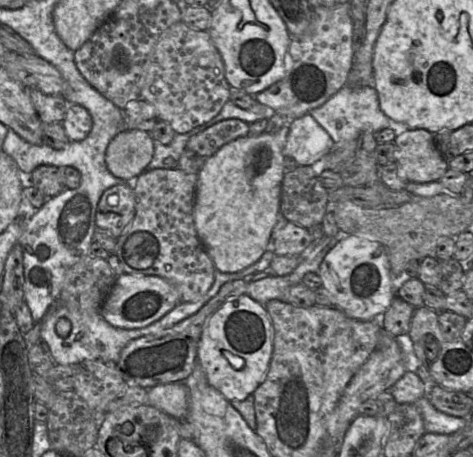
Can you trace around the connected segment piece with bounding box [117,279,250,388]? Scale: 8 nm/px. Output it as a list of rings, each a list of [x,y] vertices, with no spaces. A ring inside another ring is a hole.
[[[245,279],[228,281],[195,314],[154,334],[131,340],[121,350],[117,362],[124,382],[133,386],[152,388],[171,382],[185,381],[197,364],[198,344],[204,324],[225,301],[244,294],[249,283]]]

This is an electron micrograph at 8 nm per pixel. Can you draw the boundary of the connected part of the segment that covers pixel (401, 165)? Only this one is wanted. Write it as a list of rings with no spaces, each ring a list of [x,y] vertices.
[[[406,128],[395,136],[394,161],[398,176],[406,182],[429,183],[438,181],[448,169],[445,158],[426,129]]]

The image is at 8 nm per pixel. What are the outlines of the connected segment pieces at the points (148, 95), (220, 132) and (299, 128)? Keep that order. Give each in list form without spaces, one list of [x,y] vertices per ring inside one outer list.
[[[179,21],[166,29],[156,42],[146,63],[139,97],[154,106],[158,120],[168,122],[175,133],[183,134],[216,116],[229,100],[230,91],[222,58],[211,40],[209,31],[195,30]]]
[[[232,118],[221,120],[192,136],[186,148],[206,159],[214,155],[223,145],[249,134],[249,124]]]
[[[310,113],[293,119],[283,147],[284,157],[292,157],[300,166],[312,166],[321,160],[334,142]]]

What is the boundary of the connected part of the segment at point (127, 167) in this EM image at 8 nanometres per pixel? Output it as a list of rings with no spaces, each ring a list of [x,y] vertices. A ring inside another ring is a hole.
[[[124,130],[109,142],[105,162],[107,169],[117,178],[135,181],[146,170],[152,159],[154,140],[143,130]]]

